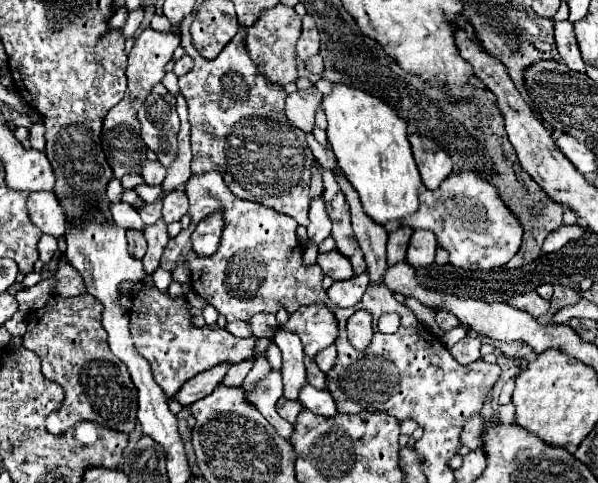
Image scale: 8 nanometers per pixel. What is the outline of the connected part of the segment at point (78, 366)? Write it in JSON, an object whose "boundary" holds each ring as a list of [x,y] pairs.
{"boundary":[[[87,293],[75,297],[55,295],[46,306],[26,317],[23,347],[39,355],[43,375],[59,383],[67,393],[63,407],[47,417],[47,431],[51,433],[63,433],[83,419],[127,435],[137,425],[137,389],[123,361],[119,361],[107,345],[107,331],[101,325],[101,317],[101,301],[95,301],[95,297]]]}

